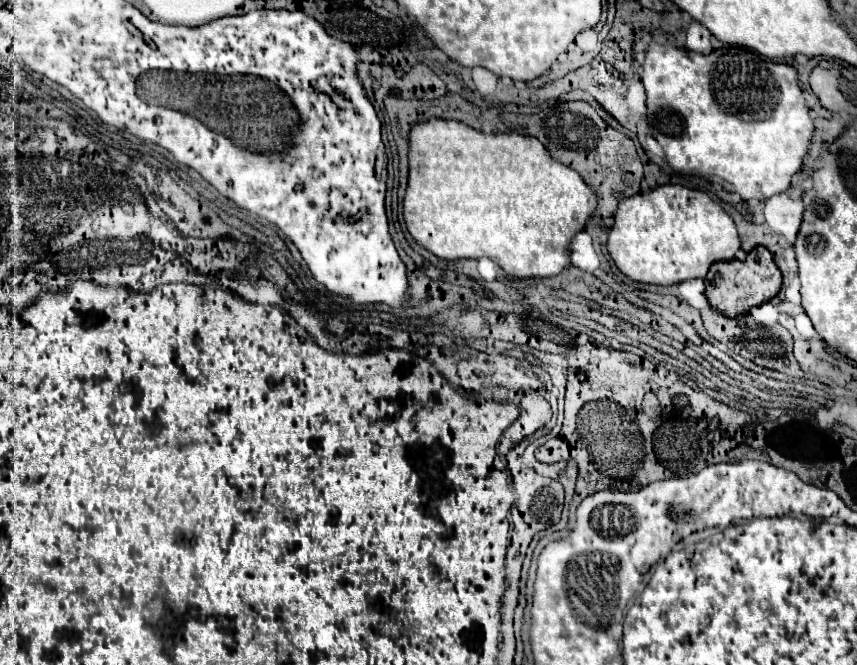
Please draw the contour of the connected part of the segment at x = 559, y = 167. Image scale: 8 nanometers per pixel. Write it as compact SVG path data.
M432 118L410 132L410 180L404 218L414 240L438 258L490 258L512 278L554 278L570 268L570 242L596 210L596 192L572 168L552 160L540 140L522 134L484 134L456 120Z

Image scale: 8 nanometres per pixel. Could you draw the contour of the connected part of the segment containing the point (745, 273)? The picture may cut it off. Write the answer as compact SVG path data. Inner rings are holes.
M758 246L752 252L748 252L746 260L734 258L726 262L716 262L706 274L706 298L712 304L712 308L720 310L720 314L728 318L742 316L752 308L772 300L780 288L782 288L782 274L774 264L772 254L764 246Z

